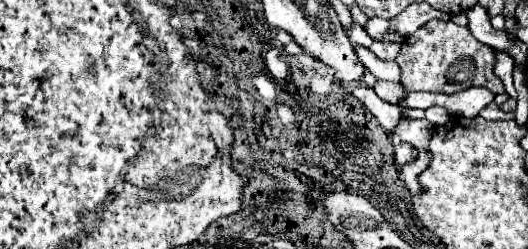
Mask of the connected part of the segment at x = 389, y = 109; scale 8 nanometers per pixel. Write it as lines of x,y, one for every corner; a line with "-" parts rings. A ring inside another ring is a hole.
357,87
353,89
353,95
379,119
379,123
388,132
395,135
395,127
400,118
401,110
397,105
391,105
375,95
371,87

